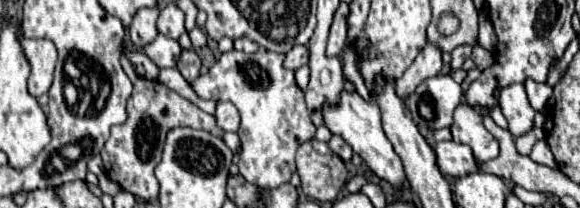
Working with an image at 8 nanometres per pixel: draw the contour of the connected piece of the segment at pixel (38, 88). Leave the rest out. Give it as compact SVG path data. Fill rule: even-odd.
M26 37L20 39L20 45L32 67L30 79L28 79L28 91L34 97L40 97L48 93L52 85L52 73L58 59L56 47L48 39L26 39Z

